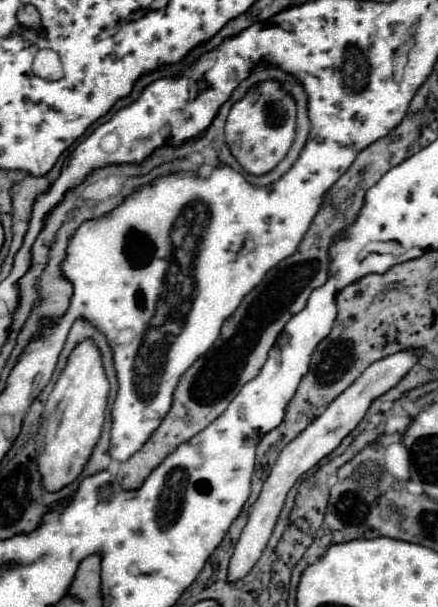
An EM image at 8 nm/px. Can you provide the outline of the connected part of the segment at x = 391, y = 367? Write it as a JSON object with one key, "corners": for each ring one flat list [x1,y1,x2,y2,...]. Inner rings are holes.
{"corners":[[409,348,409,350,401,350,401,352,395,352,395,354,387,356,387,358,381,358,377,362,373,362,343,394,339,394,335,398,335,402,331,402,331,406,319,418,315,418,315,422,311,426,307,426,295,440,291,440,283,448,283,452,279,454,279,458,277,458,271,474,269,474,269,478,263,484,263,490,261,490,257,502,249,510,249,520,247,520,247,524,245,524,241,536,239,536,239,542,237,542,235,552,231,556,231,562,229,562,229,572,227,572,227,580,229,582,237,582,237,580,245,578,251,572,251,568,257,564,261,552,265,550,265,546,269,542,269,536,273,532,273,526,277,522,277,516,279,516,279,512,283,508,285,496,291,490,291,486,307,470,311,470,321,458,331,454,341,444,341,440,365,416,365,412,371,406,371,402,375,398,379,398,381,394,385,394,387,390,391,390,415,366,419,354,421,354,419,348]]}

